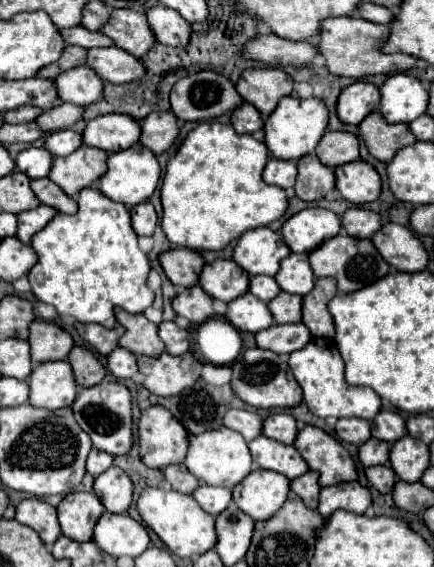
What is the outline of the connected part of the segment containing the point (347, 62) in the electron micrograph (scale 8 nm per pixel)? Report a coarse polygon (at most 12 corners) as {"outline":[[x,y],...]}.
{"outline":[[355,16],[321,22],[317,52],[337,76],[415,68],[383,54],[389,26]]}

